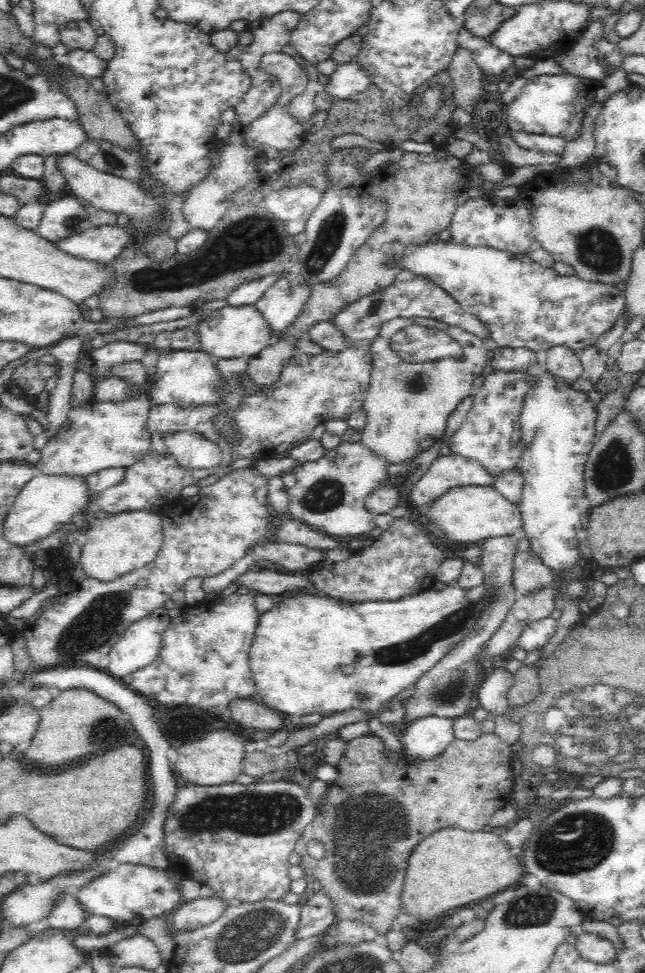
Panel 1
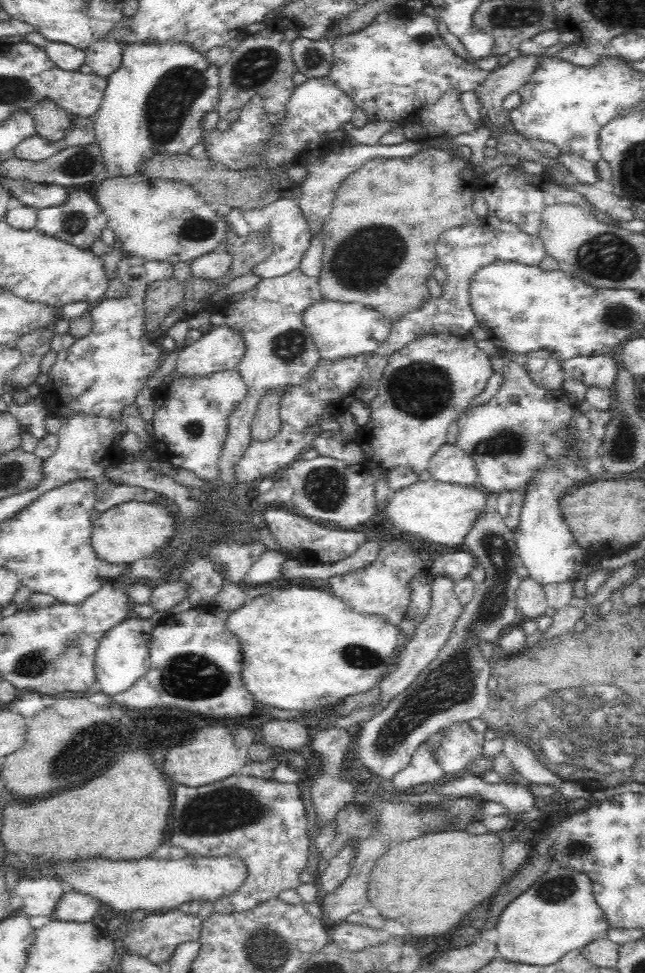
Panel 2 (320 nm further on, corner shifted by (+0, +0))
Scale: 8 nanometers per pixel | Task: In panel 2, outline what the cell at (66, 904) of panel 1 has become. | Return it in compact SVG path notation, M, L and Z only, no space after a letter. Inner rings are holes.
M45 873L44 878L24 877L19 879L17 886L10 889L12 897L22 900L21 913L26 917L40 916L49 919L55 910L59 898L66 888L58 878Z

